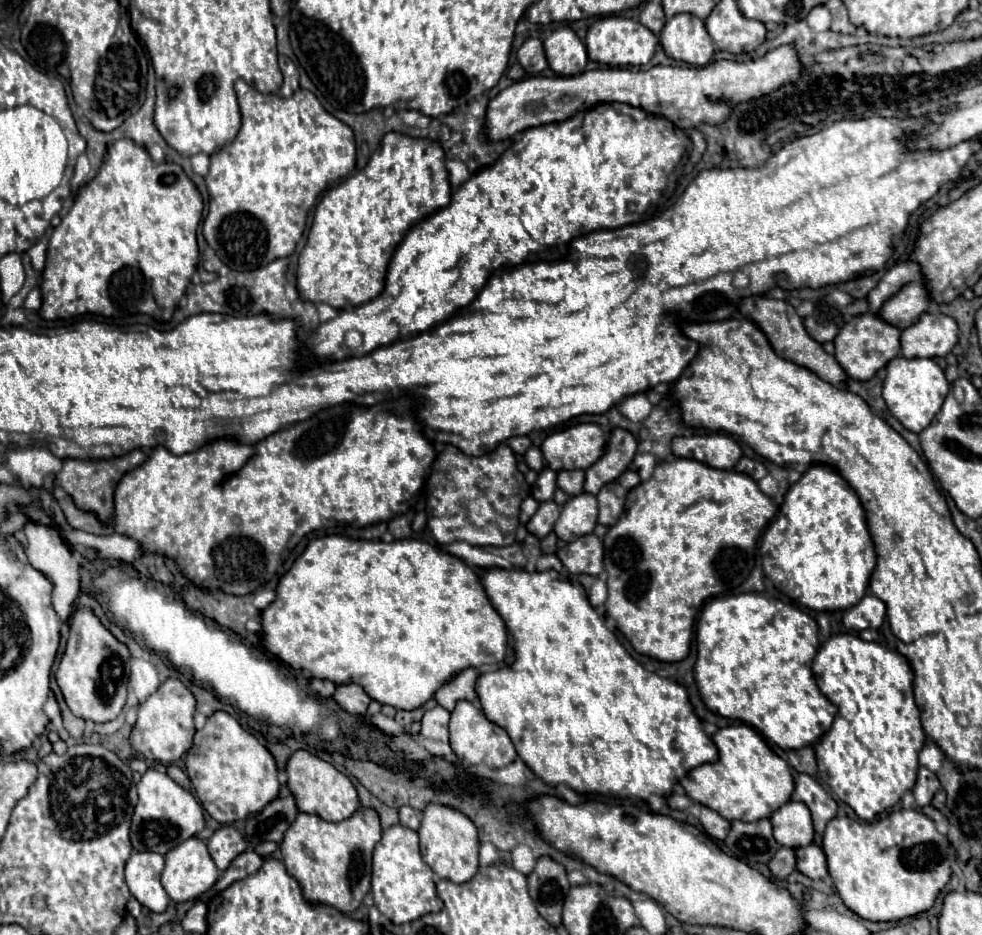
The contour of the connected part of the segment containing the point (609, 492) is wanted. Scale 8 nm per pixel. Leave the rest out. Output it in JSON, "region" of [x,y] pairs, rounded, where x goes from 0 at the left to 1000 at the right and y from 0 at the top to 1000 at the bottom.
{"region":[[[628,511],[626,516],[614,520],[614,524],[608,528],[610,535],[610,560],[614,563],[624,563],[634,548],[636,530],[638,526],[649,518],[651,513],[632,513]]]}

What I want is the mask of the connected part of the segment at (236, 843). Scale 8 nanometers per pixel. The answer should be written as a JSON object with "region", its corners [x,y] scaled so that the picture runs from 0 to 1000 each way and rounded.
{"region":[[[225,883],[215,898],[211,901],[213,905],[213,913],[219,920],[223,930],[229,930],[237,918],[241,918],[245,911],[249,911],[252,907],[252,898],[247,896],[247,892],[237,886],[237,883]]]}

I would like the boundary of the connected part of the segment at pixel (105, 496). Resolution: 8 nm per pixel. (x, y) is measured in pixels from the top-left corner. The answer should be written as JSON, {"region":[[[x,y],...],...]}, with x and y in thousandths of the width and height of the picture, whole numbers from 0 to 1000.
{"region":[[[133,481],[121,490],[109,490],[109,492],[66,492],[64,503],[56,511],[56,520],[64,522],[72,533],[74,539],[85,548],[95,548],[105,560],[111,560],[115,554],[115,526],[119,516],[125,511],[125,507],[133,505],[142,496],[146,496],[150,488],[144,481]]]}

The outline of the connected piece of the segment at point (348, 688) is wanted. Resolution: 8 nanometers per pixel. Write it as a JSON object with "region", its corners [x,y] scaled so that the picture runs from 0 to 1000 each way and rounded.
{"region":[[[351,732],[351,734],[343,734],[339,747],[343,749],[343,753],[357,761],[357,764],[372,764],[378,747],[372,742],[372,738],[364,732]]]}

